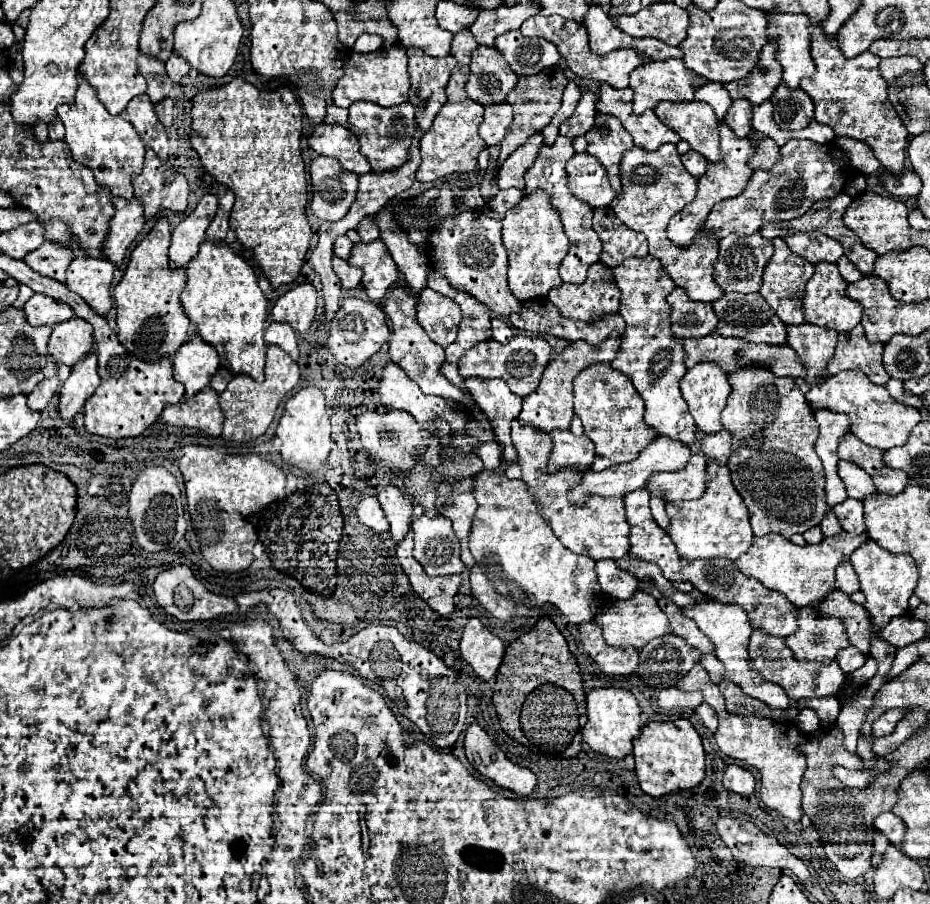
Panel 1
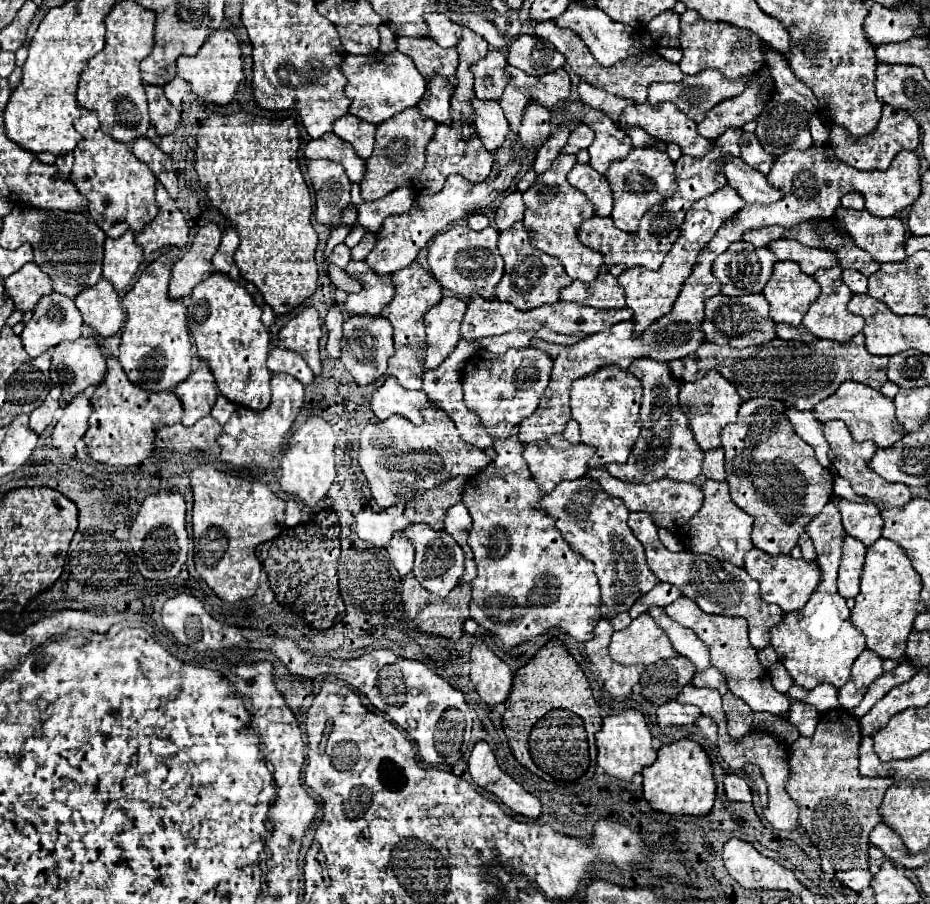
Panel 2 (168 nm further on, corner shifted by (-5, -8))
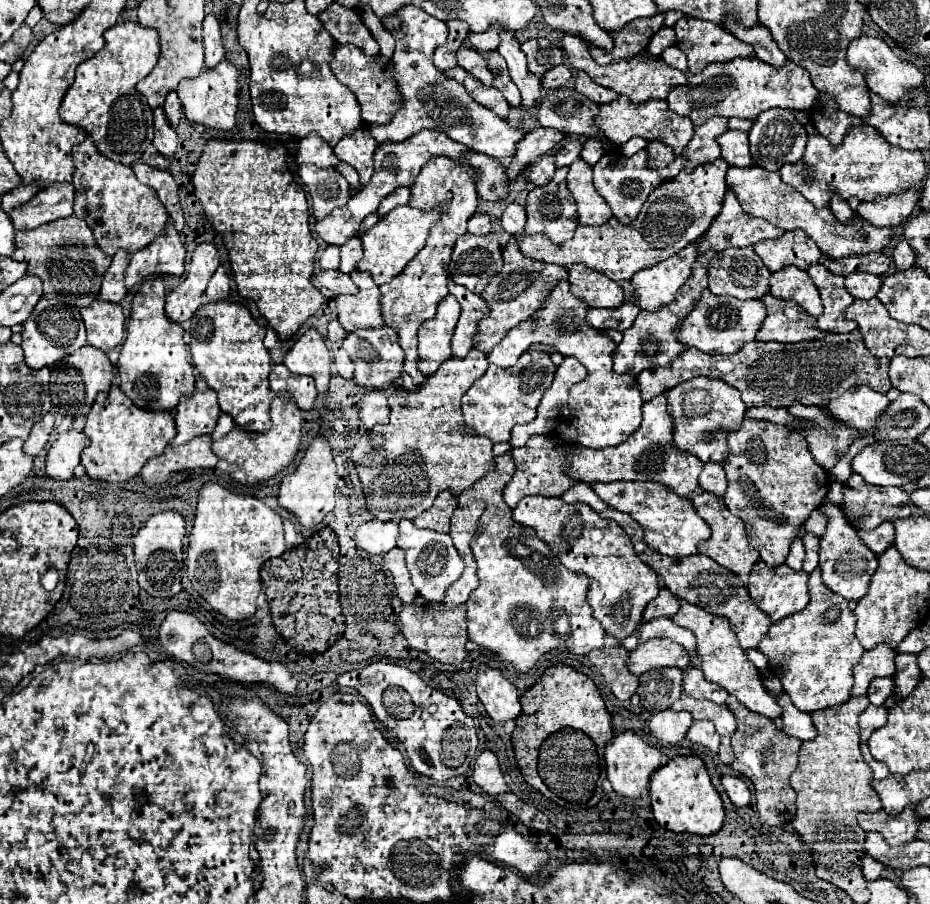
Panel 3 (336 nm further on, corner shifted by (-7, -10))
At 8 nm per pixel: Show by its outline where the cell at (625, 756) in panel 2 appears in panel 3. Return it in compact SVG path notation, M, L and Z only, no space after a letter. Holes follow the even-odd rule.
M622 731L612 741L608 741L604 761L606 761L606 777L610 779L612 789L616 793L620 793L622 797L636 799L636 797L640 797L640 791L648 787L650 773L666 763L666 755L662 751L658 751L656 747L650 747L646 741L642 741L642 737L638 733Z

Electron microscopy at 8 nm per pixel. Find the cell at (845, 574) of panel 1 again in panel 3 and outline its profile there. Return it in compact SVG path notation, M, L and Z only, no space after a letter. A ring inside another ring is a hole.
M826 499L826 503L820 509L826 509L826 513L830 515L830 523L828 523L826 535L820 539L820 569L822 569L822 581L826 583L828 589L832 589L834 593L842 595L844 599L858 601L868 591L870 575L878 567L876 555L870 553L870 549L858 537L856 529L844 519L844 513L838 511L838 507L834 507L830 503L830 499Z

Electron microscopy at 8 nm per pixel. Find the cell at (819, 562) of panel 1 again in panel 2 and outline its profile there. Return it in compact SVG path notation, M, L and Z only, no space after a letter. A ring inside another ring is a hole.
M756 547L746 553L744 569L750 573L752 579L756 579L760 583L760 597L762 597L762 601L778 605L784 613L802 609L806 605L806 601L810 599L812 591L820 583L820 569L818 569L816 563L794 559L790 555L776 555L776 557L772 557L768 553L762 553Z

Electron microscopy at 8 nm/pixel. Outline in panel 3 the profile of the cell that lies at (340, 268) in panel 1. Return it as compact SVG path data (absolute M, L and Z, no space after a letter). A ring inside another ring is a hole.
M330 269L330 271L320 271L320 273L316 275L316 279L318 279L318 283L320 283L322 287L330 289L334 295L340 295L340 293L352 293L352 295L354 295L354 293L358 291L358 287L354 287L350 275L342 273L342 271L334 271L334 269Z

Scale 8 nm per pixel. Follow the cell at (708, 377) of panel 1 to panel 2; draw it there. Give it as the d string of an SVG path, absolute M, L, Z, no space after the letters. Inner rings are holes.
M710 371L710 373L706 373L702 379L698 379L694 383L684 383L680 387L678 397L680 397L680 409L688 417L688 425L690 425L690 429L694 433L694 439L696 439L698 447L702 451L720 447L720 431L722 431L722 427L736 421L738 409L742 405L742 399L736 393L734 385L728 383L718 371Z

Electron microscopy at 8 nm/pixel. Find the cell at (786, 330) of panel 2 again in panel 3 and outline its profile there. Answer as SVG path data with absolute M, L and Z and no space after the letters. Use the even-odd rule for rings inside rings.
M764 295L762 301L768 307L768 317L758 331L758 341L796 343L826 335L816 329L816 317L806 315L794 301L780 301L772 295Z

